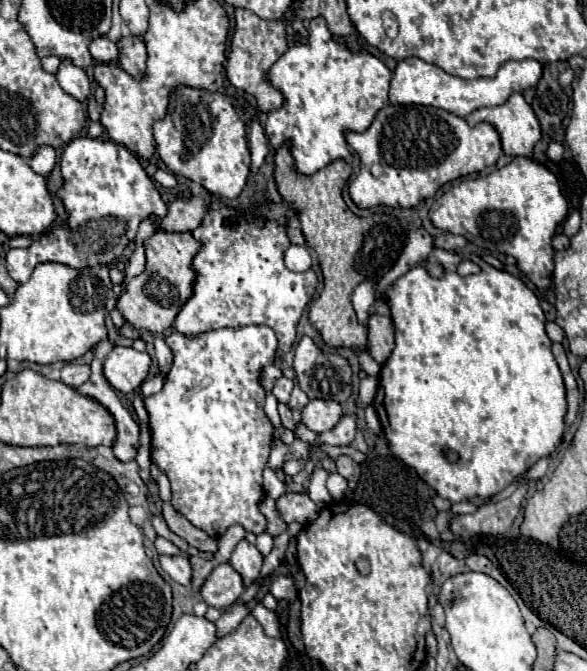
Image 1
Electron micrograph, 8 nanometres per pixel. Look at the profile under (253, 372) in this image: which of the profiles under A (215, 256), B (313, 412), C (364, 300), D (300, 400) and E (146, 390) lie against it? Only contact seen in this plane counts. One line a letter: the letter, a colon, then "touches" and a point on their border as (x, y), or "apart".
A: touches (231, 326)
B: apart
C: apart
D: apart
E: touches (157, 391)

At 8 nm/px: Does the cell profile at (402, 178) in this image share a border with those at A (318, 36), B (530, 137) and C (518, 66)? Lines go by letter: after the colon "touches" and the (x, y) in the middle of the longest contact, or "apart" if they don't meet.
A: touches (362, 131)
B: touches (491, 126)
C: touches (429, 105)

